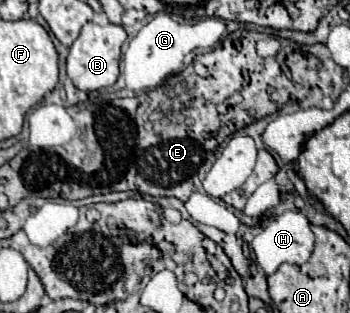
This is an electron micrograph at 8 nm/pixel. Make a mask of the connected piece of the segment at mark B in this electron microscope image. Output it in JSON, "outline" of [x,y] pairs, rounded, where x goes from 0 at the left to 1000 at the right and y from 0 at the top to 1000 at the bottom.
{"outline":[[[251,70],[240,77],[223,128],[200,147],[200,173],[194,173],[194,243],[211,262],[211,275],[223,288],[257,294],[257,288],[280,288],[280,281],[303,281],[303,275],[326,275],[337,256],[337,192],[343,192],[343,147],[360,128],[360,96],[349,83],[331,77],[269,77]]]}

